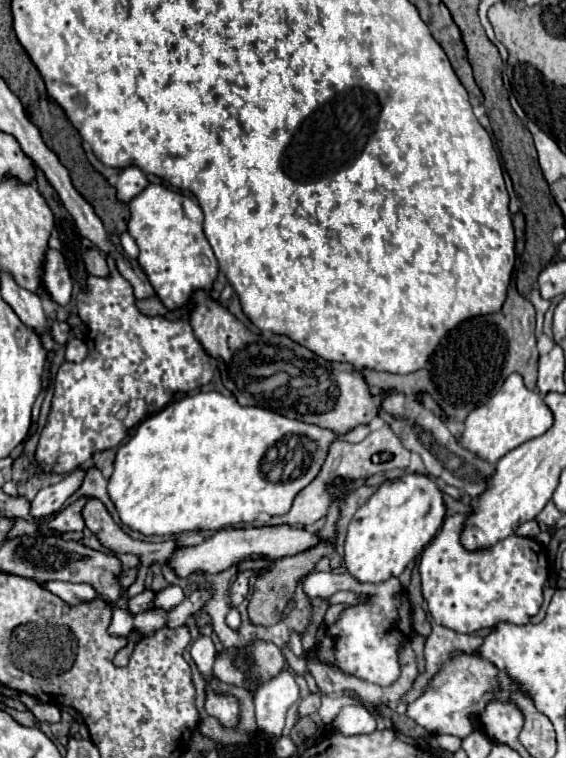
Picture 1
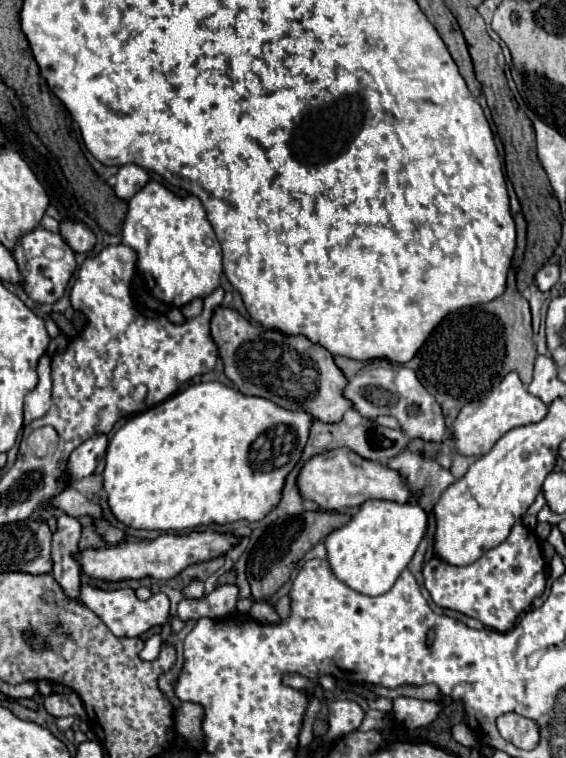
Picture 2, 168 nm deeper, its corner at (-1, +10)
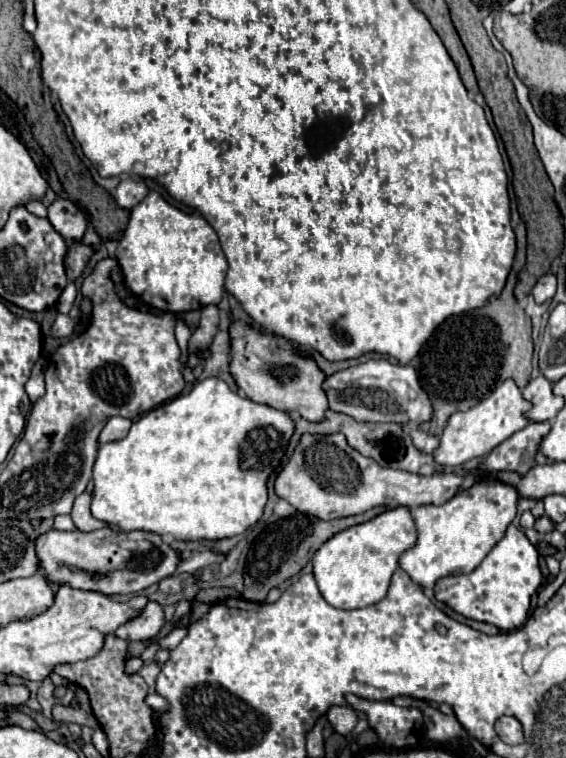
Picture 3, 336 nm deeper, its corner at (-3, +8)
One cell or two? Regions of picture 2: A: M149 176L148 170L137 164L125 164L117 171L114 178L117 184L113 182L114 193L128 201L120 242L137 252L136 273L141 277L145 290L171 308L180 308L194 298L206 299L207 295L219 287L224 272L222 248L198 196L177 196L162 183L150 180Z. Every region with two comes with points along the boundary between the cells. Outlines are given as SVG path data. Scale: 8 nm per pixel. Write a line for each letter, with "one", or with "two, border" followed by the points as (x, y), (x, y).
A: two, border (150, 181), (138, 190), (127, 200)

